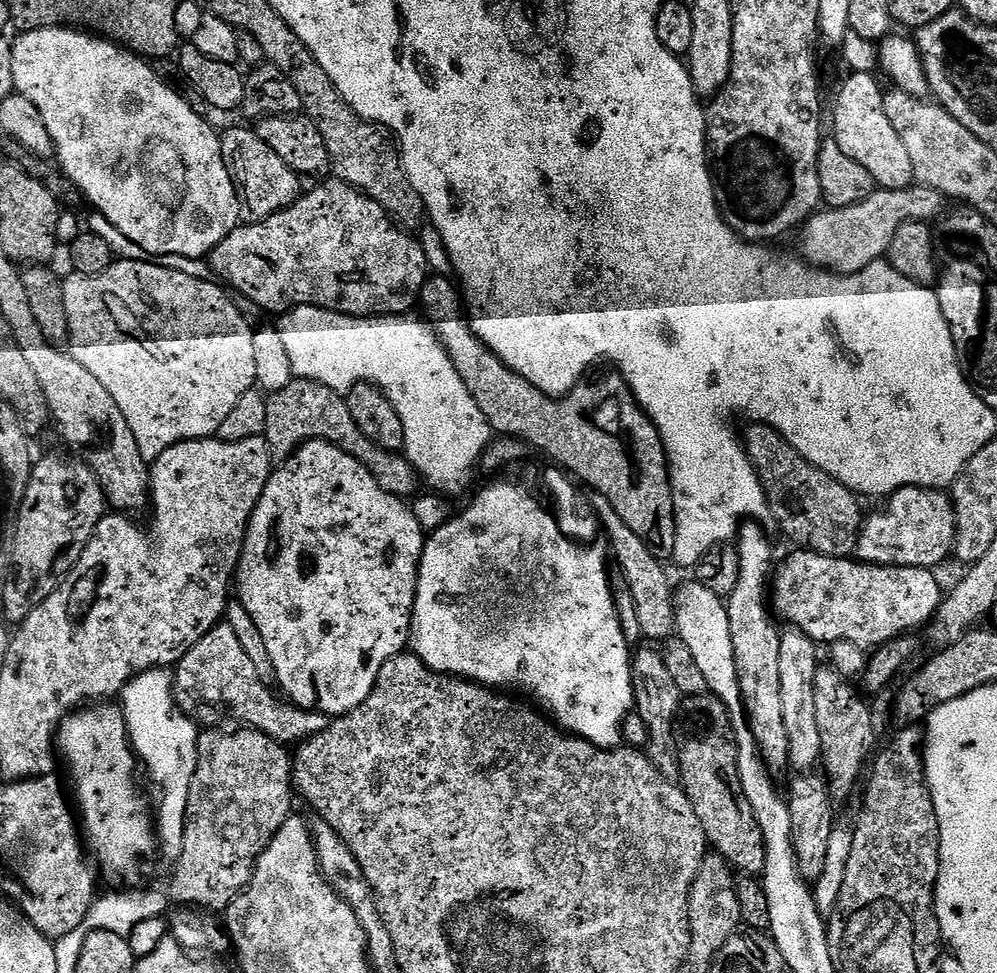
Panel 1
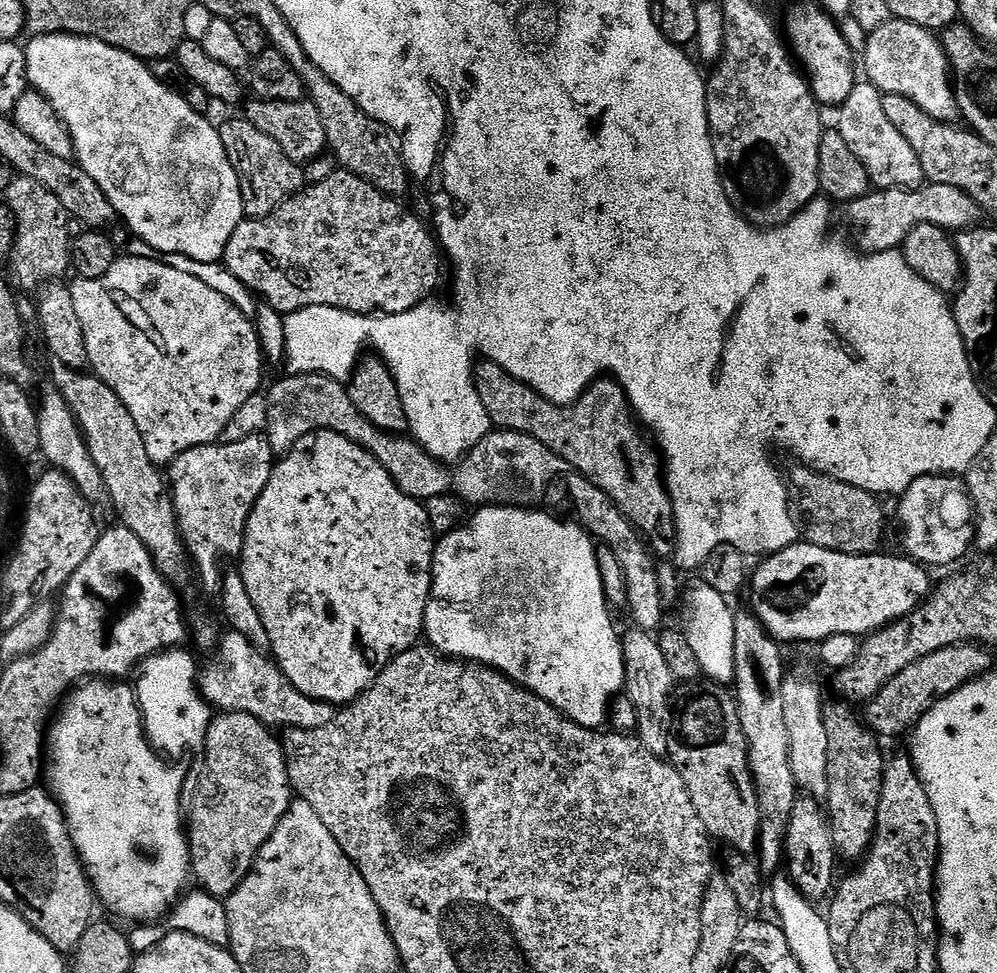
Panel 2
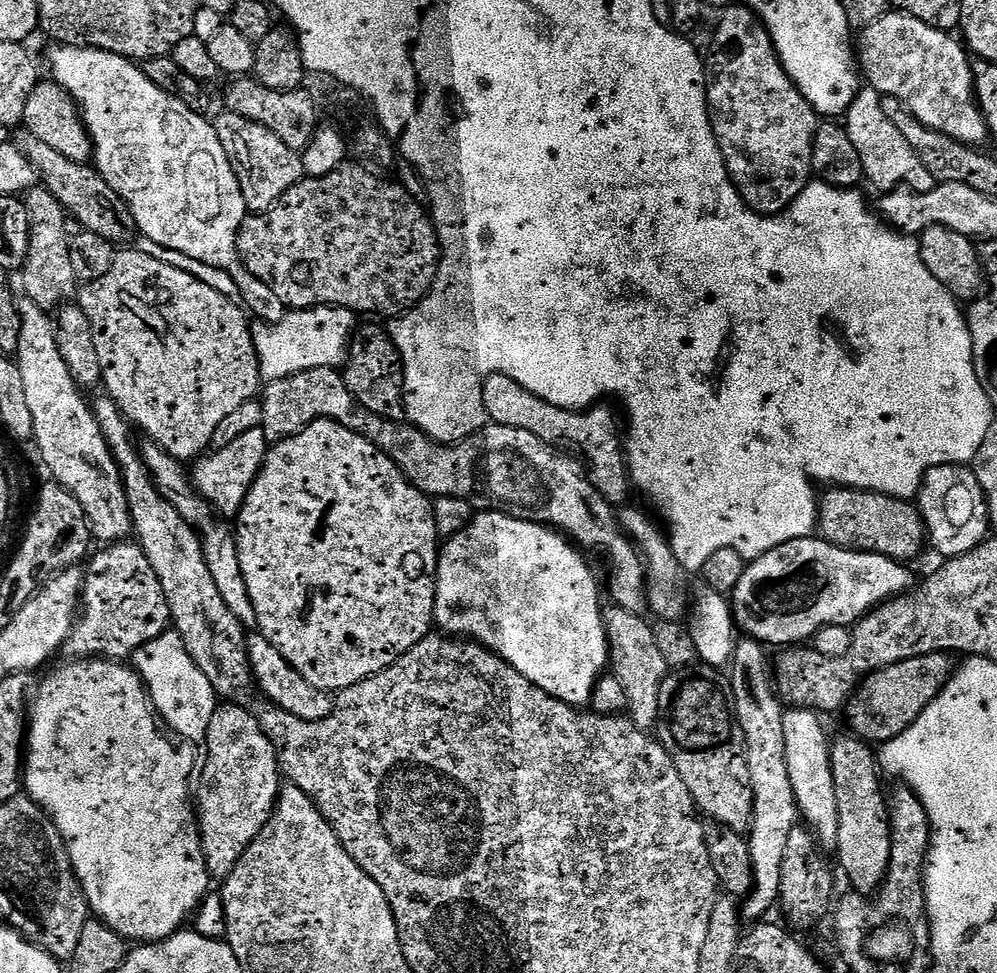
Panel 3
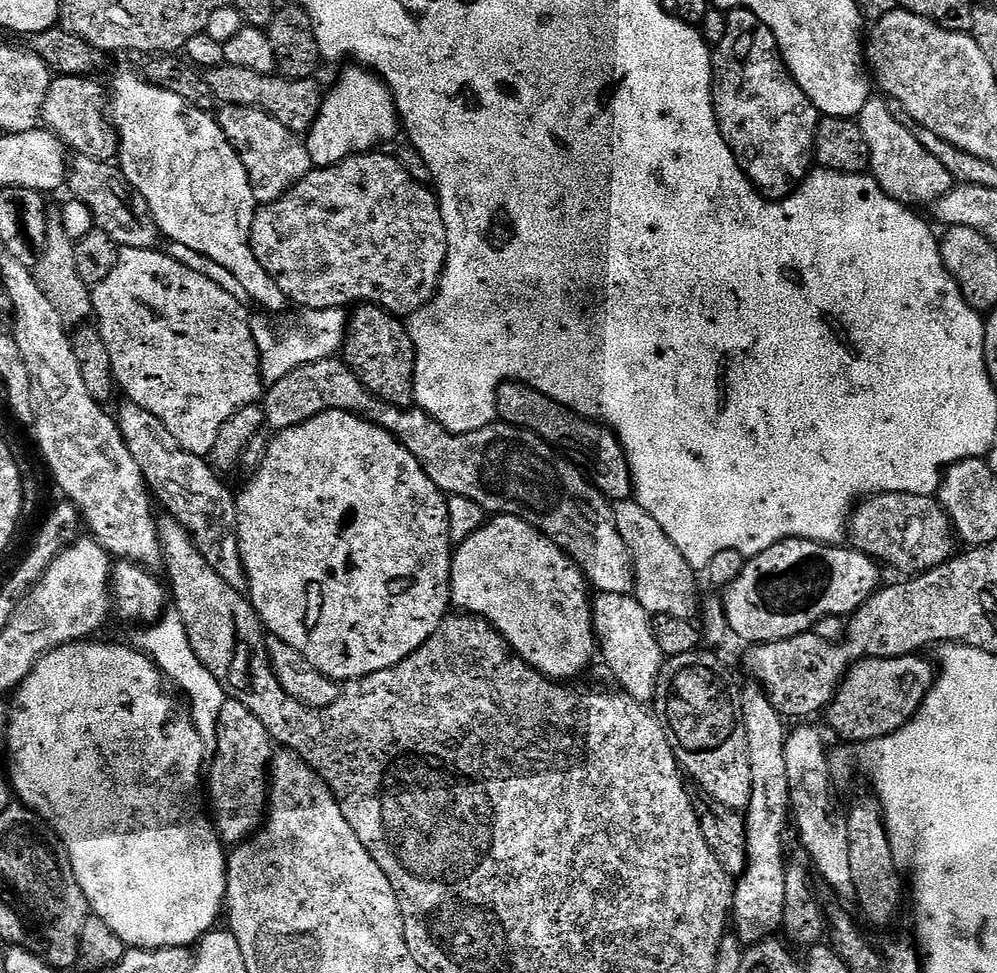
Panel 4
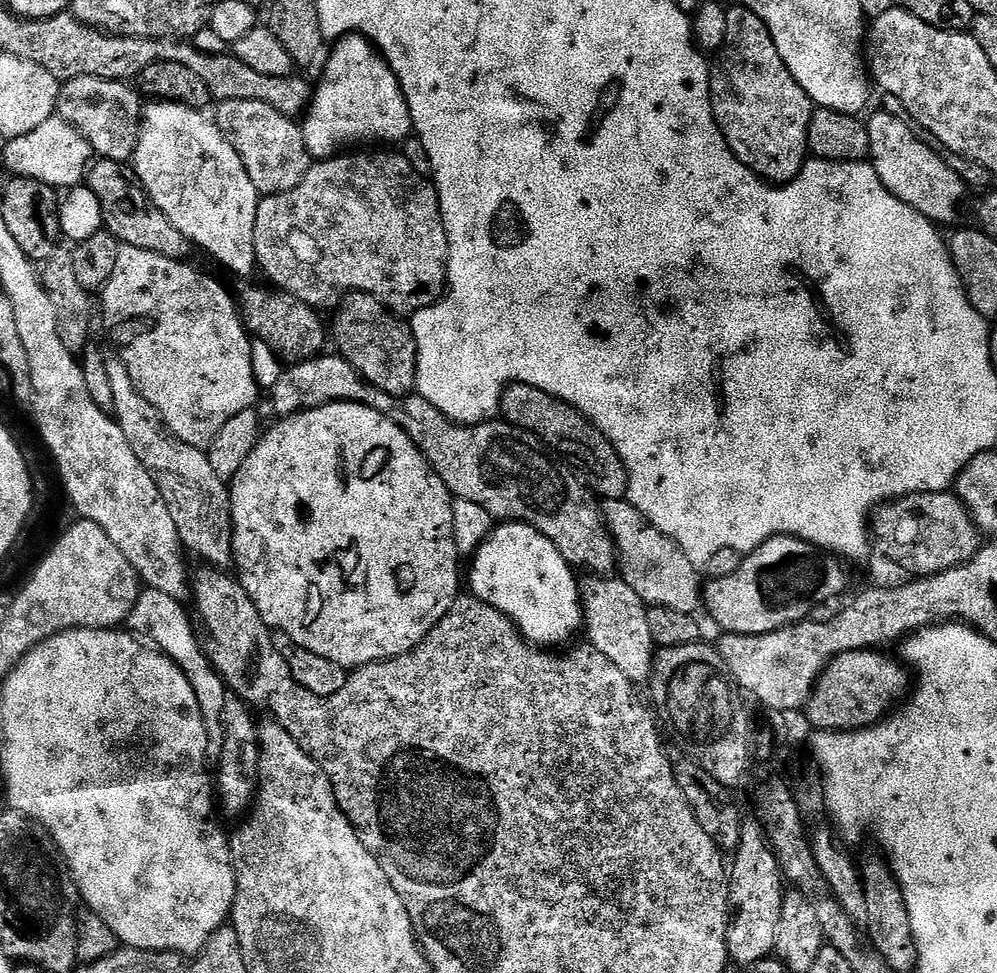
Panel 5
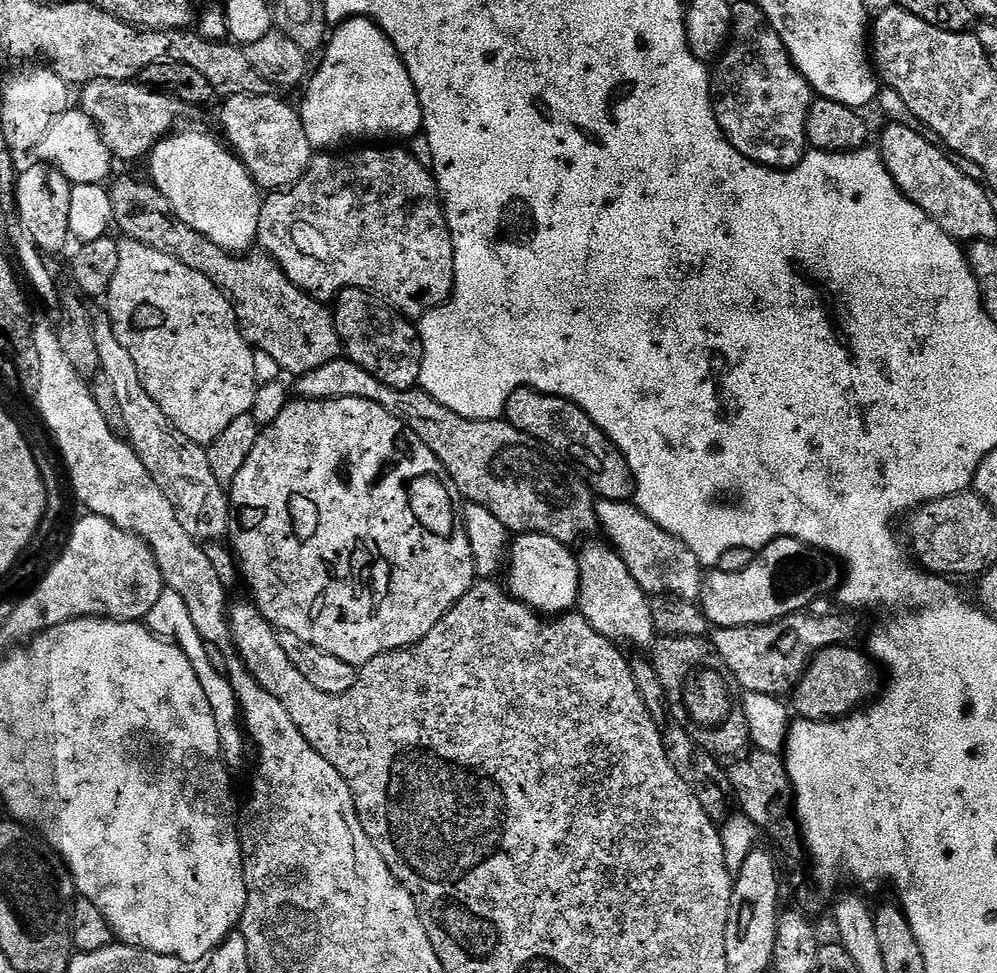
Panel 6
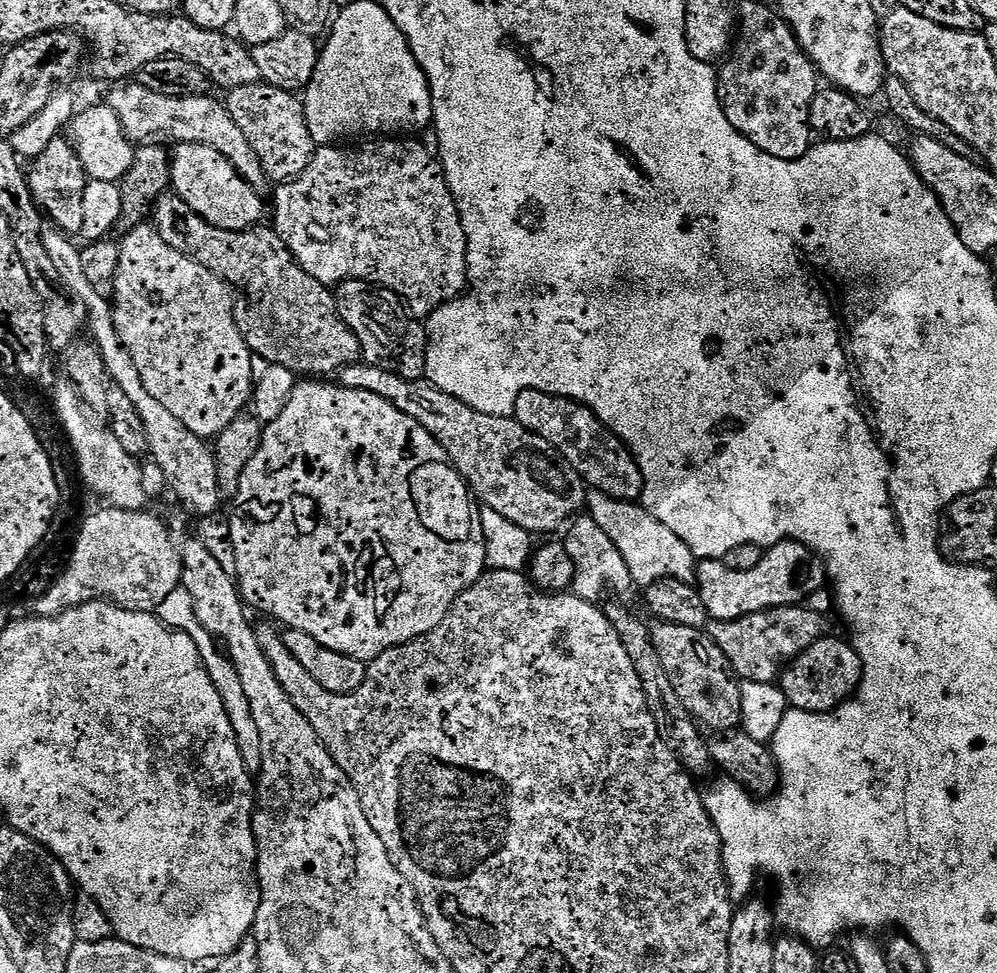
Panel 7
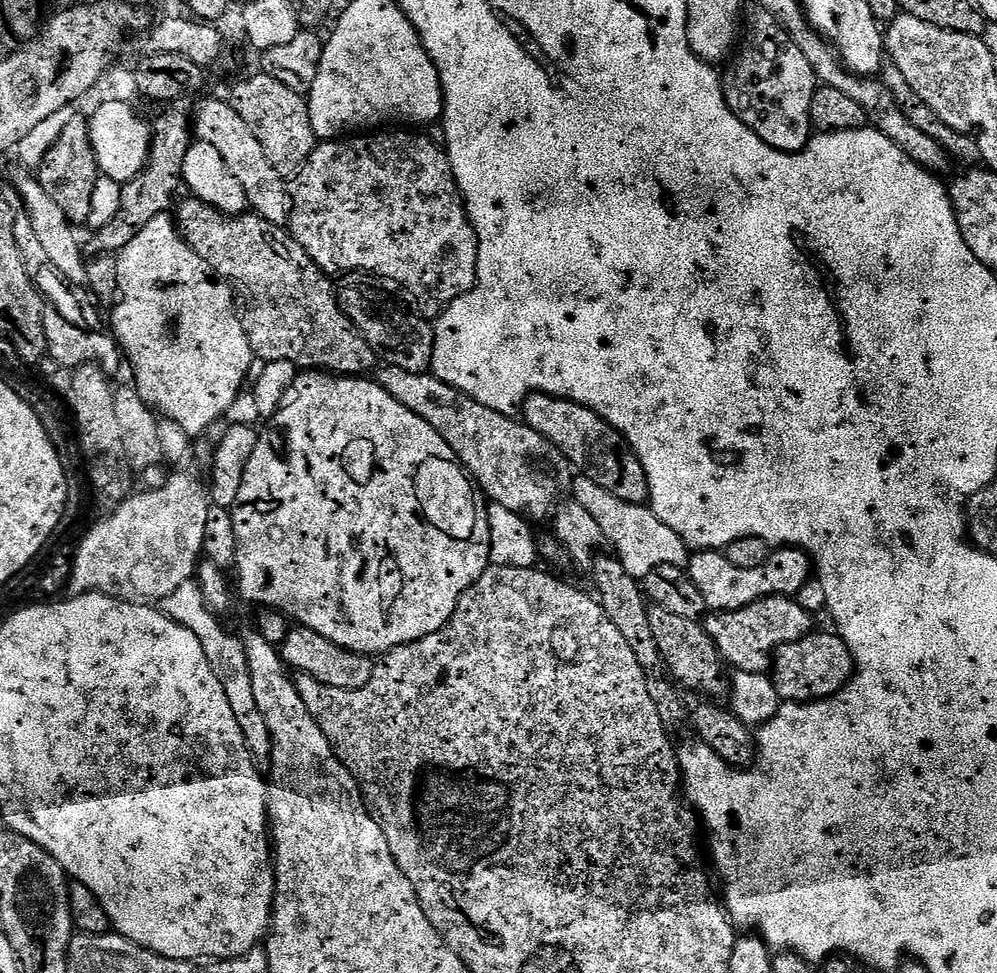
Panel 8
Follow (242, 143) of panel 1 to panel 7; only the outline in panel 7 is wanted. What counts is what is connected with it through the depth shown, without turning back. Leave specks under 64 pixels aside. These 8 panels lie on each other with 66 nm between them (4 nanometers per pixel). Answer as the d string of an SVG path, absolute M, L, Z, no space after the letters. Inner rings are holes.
M265 84L238 86L227 93L230 118L242 130L269 181L287 182L306 170L314 151L310 126L306 126L303 99L297 93L278 90Z

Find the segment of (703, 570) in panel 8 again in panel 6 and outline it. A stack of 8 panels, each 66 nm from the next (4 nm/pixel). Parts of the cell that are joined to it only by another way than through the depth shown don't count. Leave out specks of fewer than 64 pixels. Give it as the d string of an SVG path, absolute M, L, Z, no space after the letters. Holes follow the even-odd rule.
M783 536L759 549L750 566L738 570L738 574L705 571L700 581L698 603L713 629L758 626L808 610L815 599L828 596L831 588L833 591L841 580L837 565L825 553L800 540Z

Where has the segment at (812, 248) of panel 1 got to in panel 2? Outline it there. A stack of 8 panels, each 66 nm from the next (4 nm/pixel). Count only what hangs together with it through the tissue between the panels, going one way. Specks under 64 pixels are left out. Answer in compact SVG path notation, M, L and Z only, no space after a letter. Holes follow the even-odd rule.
M925 183L918 188L886 188L869 191L868 195L853 200L846 212L856 227L859 251L864 254L890 252L899 249L914 230L914 226L929 224L947 232L964 231L975 227L981 219L980 208L969 195L954 186Z

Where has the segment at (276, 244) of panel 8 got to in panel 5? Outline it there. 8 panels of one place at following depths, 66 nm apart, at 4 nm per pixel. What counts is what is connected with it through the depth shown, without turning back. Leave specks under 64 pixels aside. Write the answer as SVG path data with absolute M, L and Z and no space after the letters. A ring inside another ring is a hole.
M97 159L86 173L87 191L93 192L101 202L104 215L103 227L121 245L138 246L154 254L162 254L171 260L187 261L188 255L194 252L194 245L185 238L182 230L152 205L139 183L134 182L134 172L127 163L119 160ZM244 288L240 292L240 296L238 292L238 307L242 313L245 328L259 343L270 346L281 361L287 362L289 365L312 360L315 356L321 355L325 351L324 336L326 340L326 324L320 321L321 313L309 304L304 304L298 298L294 298L289 292L271 291L267 292L264 288Z

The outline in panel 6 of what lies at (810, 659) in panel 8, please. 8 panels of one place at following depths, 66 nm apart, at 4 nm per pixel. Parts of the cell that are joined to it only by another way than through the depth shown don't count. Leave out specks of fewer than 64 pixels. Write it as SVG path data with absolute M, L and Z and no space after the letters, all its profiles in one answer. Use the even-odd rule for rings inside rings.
M836 644L832 648L822 650L808 664L808 669L801 674L799 682L790 693L791 707L799 719L838 720L841 716L852 715L873 699L877 691L875 672L877 669L861 649L860 653L858 649L852 647Z

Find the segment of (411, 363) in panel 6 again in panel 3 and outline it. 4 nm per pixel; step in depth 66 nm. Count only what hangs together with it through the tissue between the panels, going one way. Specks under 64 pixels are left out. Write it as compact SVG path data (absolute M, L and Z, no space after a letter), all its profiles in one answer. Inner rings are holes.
M361 323L352 333L348 345L346 363L342 375L346 386L374 414L397 422L405 419L404 410L404 364L400 352L394 346L391 335L376 324Z

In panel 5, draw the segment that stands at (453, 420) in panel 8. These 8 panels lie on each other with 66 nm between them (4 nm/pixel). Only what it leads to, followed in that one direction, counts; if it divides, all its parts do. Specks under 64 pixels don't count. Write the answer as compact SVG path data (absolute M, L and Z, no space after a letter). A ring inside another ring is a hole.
M321 354L315 356L312 360L306 360L299 364L294 364L285 367L281 371L278 382L270 390L270 401L276 411L276 416L283 418L285 416L293 416L296 412L303 412L306 408L321 408L327 404L365 404L370 406L374 410L378 410L382 414L386 414L394 421L398 426L402 426L402 430L406 430L406 434L410 434L410 438L420 448L422 455L428 459L428 464L438 474L438 478L442 478L442 482L447 486L448 491L452 493L455 499L466 499L468 502L477 503L478 506L482 506L483 510L489 512L489 514L500 522L523 522L529 524L534 530L538 530L546 538L550 538L550 542L554 542L554 546L558 546L558 550L562 554L562 558L566 558L566 562L572 565L573 569L581 570L580 568L589 568L588 572L595 574L597 577L607 577L609 574L615 573L618 568L618 553L616 550L616 543L612 541L612 535L608 529L608 524L604 520L604 510L601 501L598 499L595 492L588 487L587 483L583 479L579 480L576 477L576 472L571 468L568 463L565 462L557 453L553 452L544 441L539 440L533 432L524 432L520 428L515 428L514 425L507 422L485 422L483 424L456 424L453 420L447 420L441 412L439 412L434 406L430 406L430 402L426 402L419 396L419 394L413 394L406 397L391 396L386 394L382 390L378 390L373 384L368 384L363 378L352 369L352 363L349 360L344 359L339 354Z

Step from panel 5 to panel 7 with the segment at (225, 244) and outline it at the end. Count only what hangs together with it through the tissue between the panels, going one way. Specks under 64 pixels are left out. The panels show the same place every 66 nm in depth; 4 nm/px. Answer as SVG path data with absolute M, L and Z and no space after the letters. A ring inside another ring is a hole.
M181 144L175 150L170 156L171 187L195 216L231 232L246 232L261 223L260 215L266 212L266 204L260 201L263 200L261 193L254 191L218 150L201 144Z

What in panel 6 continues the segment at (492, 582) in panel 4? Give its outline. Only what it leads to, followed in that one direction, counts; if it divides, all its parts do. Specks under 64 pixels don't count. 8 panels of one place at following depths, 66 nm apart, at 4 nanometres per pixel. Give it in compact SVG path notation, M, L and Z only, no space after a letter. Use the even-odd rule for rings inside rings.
M524 532L511 541L506 557L508 595L522 601L533 612L545 618L555 618L577 607L579 566L577 553L569 545L537 532Z

